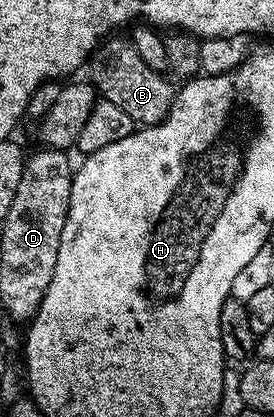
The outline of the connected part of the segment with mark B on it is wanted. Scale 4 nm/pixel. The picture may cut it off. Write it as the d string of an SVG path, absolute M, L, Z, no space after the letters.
M109 37L95 49L88 62L90 82L101 99L119 106L136 126L158 125L167 117L174 104L175 85L172 86L172 82L163 73L145 65L129 39L116 37Z

